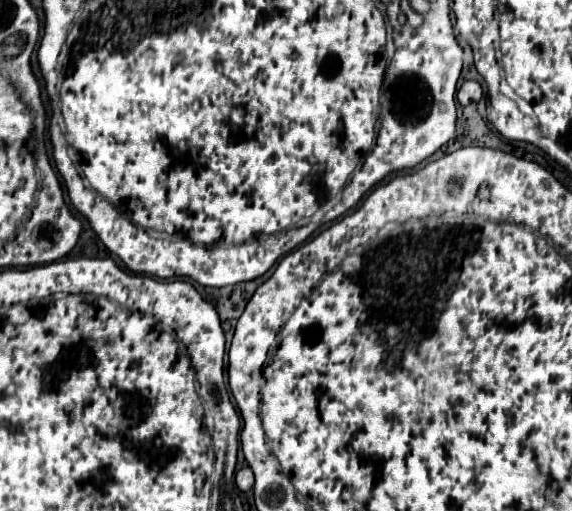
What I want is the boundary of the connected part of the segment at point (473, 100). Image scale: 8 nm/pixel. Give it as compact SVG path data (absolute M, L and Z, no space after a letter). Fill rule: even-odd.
M475 80L465 82L465 84L459 88L459 92L457 92L457 100L459 100L461 106L477 104L477 102L481 100L481 96L483 96L483 88L481 88L479 82L475 82Z

